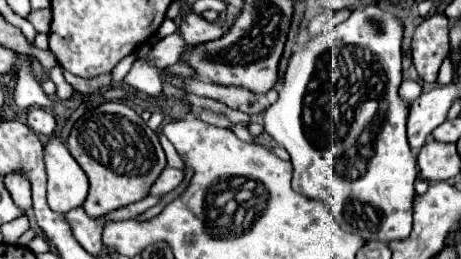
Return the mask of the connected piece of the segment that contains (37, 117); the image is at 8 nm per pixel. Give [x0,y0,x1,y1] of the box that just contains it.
[28,108,56,136]

